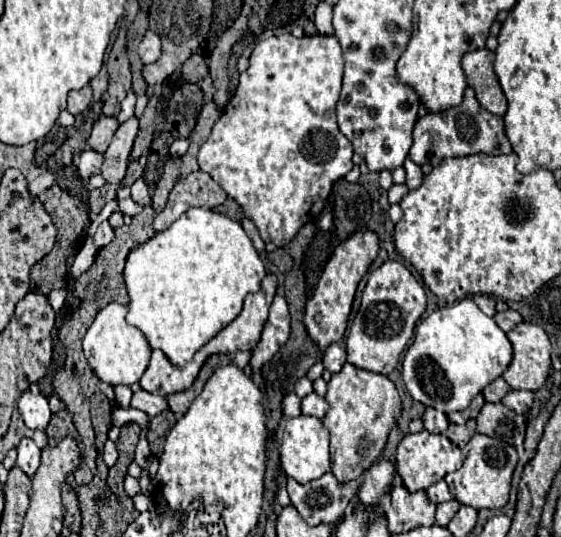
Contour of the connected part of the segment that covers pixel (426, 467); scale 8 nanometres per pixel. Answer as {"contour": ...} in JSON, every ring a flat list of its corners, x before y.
{"contour":[[423,429,419,433,405,435,401,439,401,443,397,445,395,461,397,461,399,475,403,477,403,485,409,491,419,491,419,489,427,489,429,485,437,483,447,473,457,471,461,467,461,463,463,463,463,453,445,435,435,435,435,433,429,433,429,431]]}

